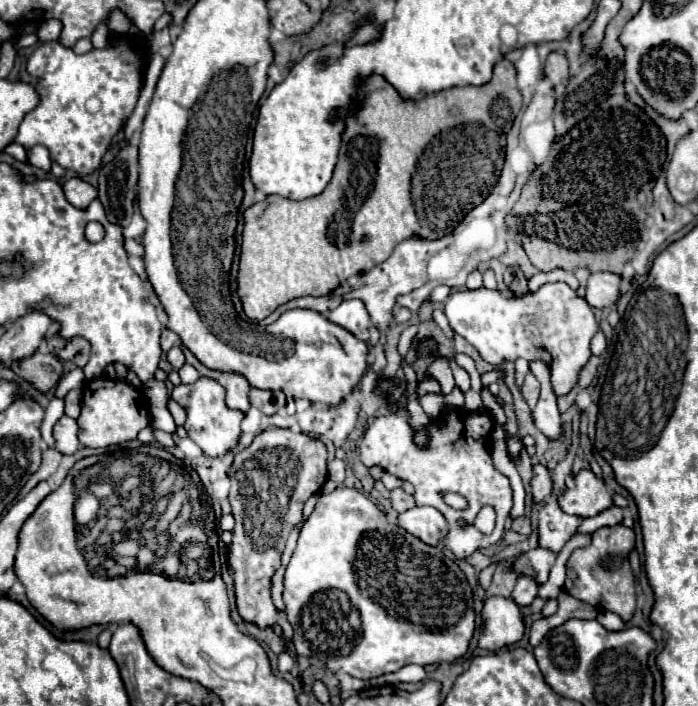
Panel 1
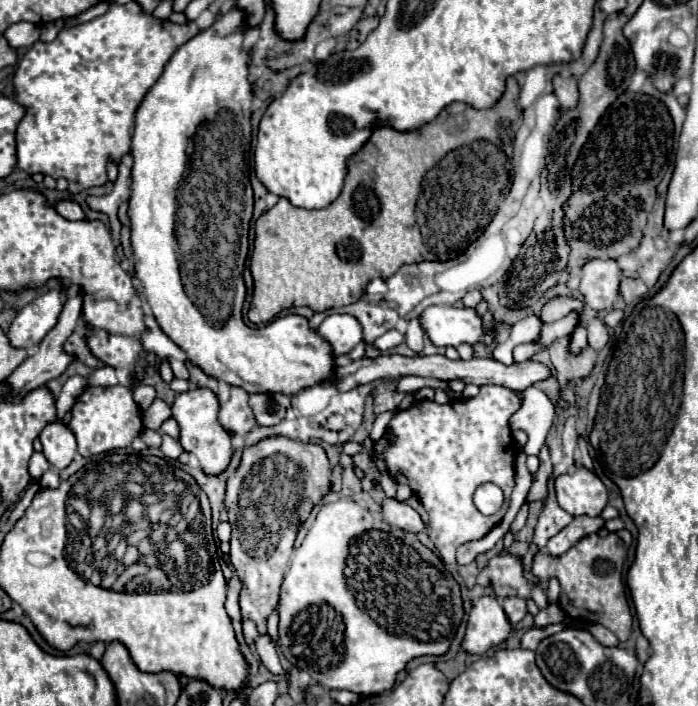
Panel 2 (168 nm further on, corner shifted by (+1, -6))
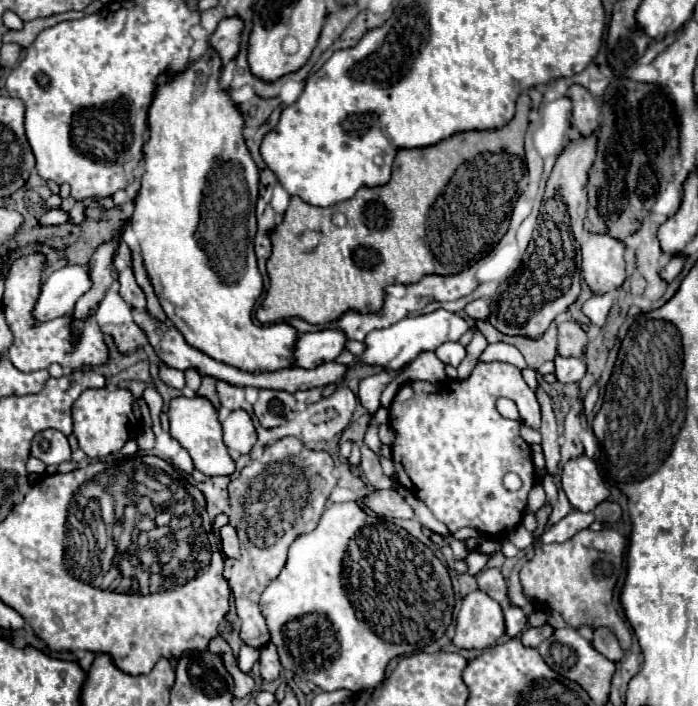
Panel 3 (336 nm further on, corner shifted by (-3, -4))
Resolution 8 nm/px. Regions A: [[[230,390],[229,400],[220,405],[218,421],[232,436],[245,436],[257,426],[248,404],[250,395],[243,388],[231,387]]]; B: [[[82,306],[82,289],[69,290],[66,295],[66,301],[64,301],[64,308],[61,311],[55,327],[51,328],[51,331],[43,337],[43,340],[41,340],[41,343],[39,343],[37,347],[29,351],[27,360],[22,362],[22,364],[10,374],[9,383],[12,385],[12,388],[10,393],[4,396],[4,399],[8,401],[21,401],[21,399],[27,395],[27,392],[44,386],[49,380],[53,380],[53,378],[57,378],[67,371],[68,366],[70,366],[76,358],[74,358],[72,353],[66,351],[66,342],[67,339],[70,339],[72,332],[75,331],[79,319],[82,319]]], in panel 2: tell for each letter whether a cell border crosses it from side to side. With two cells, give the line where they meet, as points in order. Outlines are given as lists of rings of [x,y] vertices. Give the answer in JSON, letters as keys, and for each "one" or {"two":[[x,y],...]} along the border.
{"A":"one","B":"one"}

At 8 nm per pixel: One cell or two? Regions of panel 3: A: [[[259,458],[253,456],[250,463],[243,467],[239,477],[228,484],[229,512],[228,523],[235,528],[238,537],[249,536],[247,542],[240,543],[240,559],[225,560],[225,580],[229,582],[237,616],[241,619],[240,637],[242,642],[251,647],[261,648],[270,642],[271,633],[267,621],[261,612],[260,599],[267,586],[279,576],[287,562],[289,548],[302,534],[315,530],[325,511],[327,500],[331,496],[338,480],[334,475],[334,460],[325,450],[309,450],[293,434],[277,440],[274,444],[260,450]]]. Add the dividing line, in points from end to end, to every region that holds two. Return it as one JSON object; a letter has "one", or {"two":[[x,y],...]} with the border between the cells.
{"A":"one"}

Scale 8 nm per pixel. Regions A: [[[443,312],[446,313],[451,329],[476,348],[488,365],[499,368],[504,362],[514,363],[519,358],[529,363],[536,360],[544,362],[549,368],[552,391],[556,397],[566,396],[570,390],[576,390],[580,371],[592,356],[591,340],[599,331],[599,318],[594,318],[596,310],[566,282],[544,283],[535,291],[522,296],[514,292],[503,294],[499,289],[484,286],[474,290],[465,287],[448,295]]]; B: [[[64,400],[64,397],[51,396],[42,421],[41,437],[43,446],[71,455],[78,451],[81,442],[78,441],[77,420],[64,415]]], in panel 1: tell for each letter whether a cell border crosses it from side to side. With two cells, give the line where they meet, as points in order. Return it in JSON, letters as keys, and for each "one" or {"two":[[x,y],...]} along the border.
{"A":"one","B":{"two":[[63,415],[55,422],[52,428],[55,446]]}}

